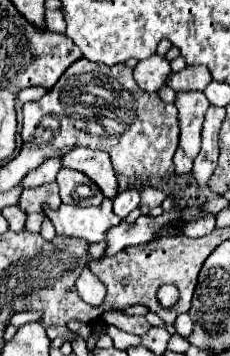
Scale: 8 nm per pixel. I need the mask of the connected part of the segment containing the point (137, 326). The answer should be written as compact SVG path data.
M110 310L105 312L102 315L102 319L109 325L114 325L122 331L138 336L145 334L151 327L145 317L127 316L120 310Z

